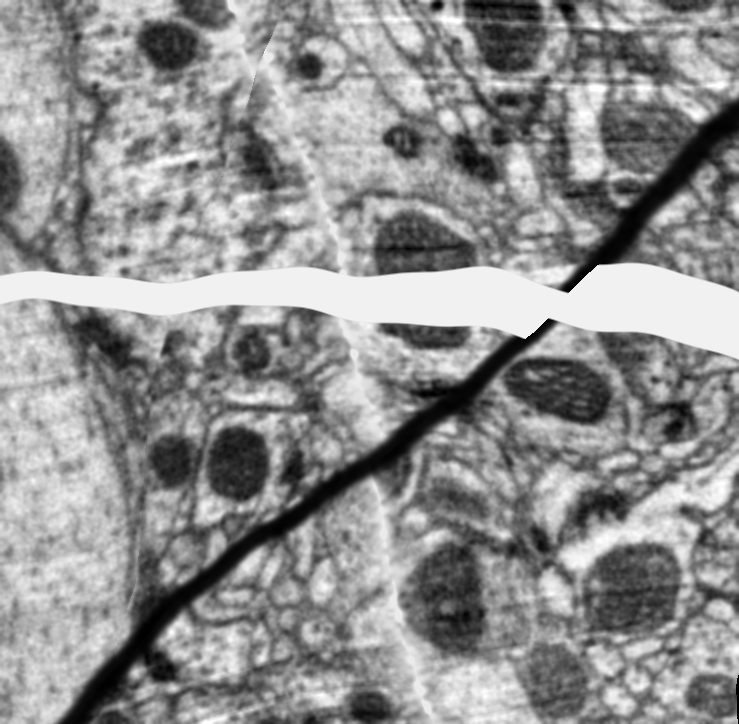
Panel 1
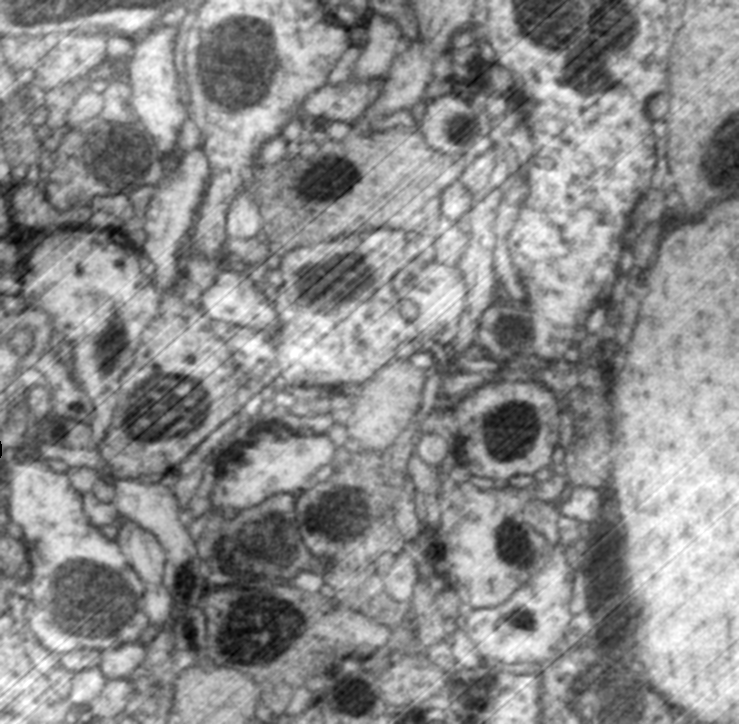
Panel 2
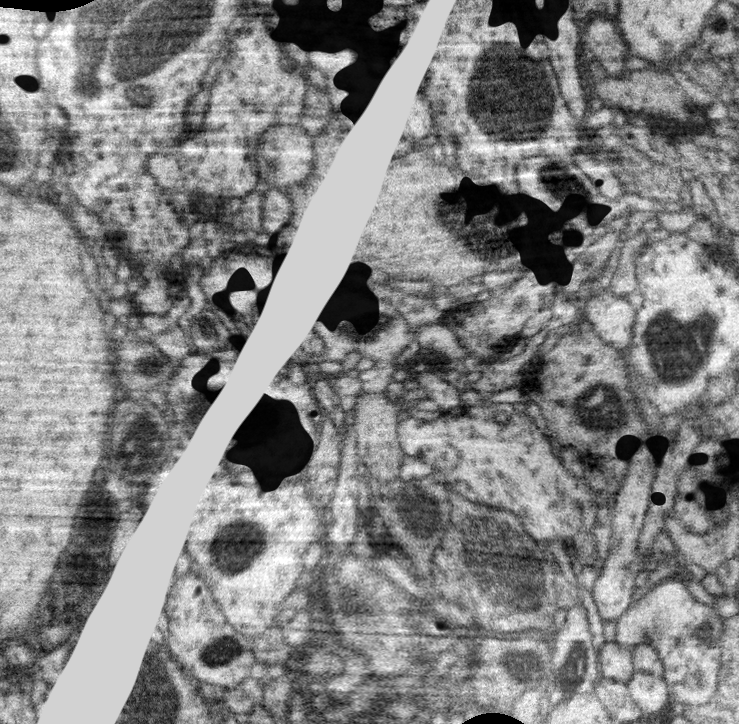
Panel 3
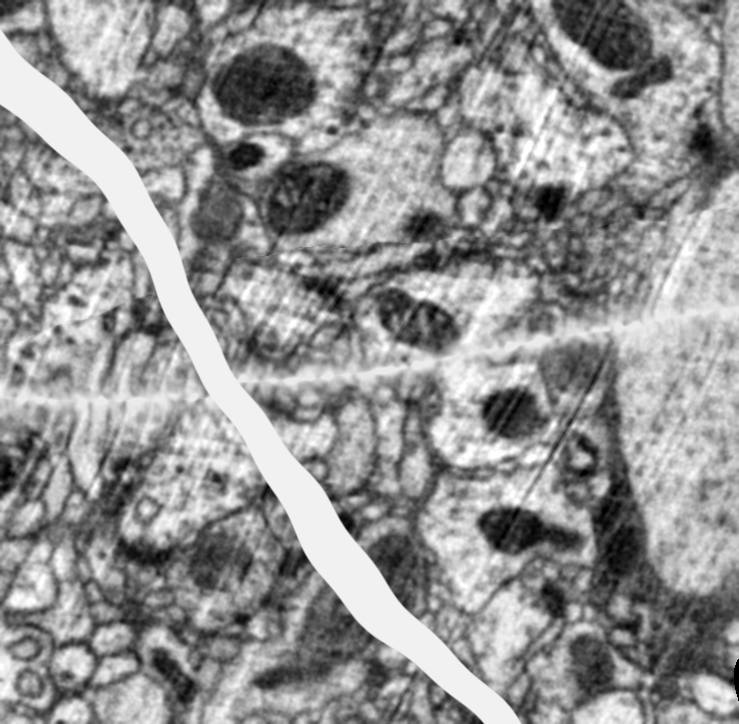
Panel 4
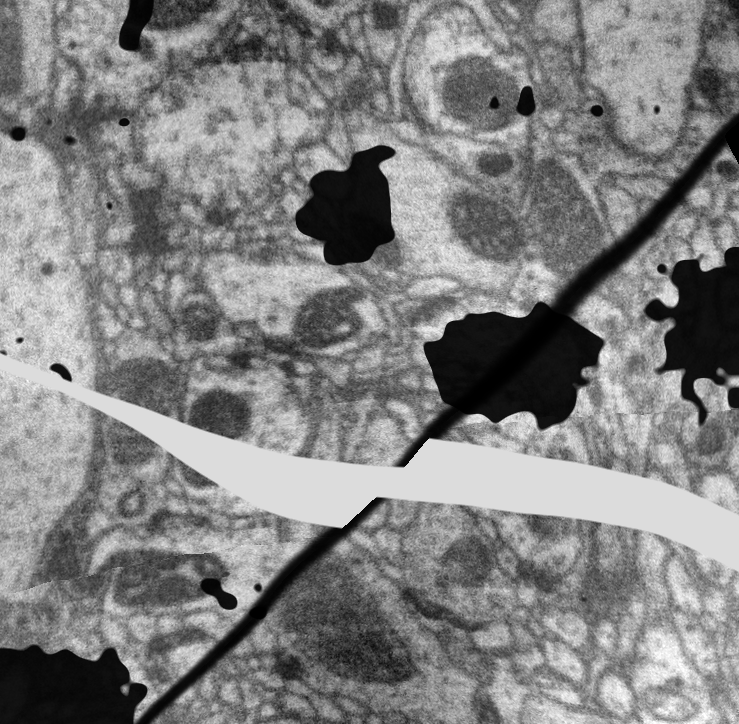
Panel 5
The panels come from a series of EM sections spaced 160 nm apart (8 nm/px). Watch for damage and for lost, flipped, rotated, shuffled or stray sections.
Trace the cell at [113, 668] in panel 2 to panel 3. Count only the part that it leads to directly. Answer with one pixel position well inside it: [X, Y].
[614, 662]

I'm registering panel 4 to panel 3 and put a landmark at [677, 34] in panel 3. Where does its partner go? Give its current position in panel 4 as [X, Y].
[84, 17]

